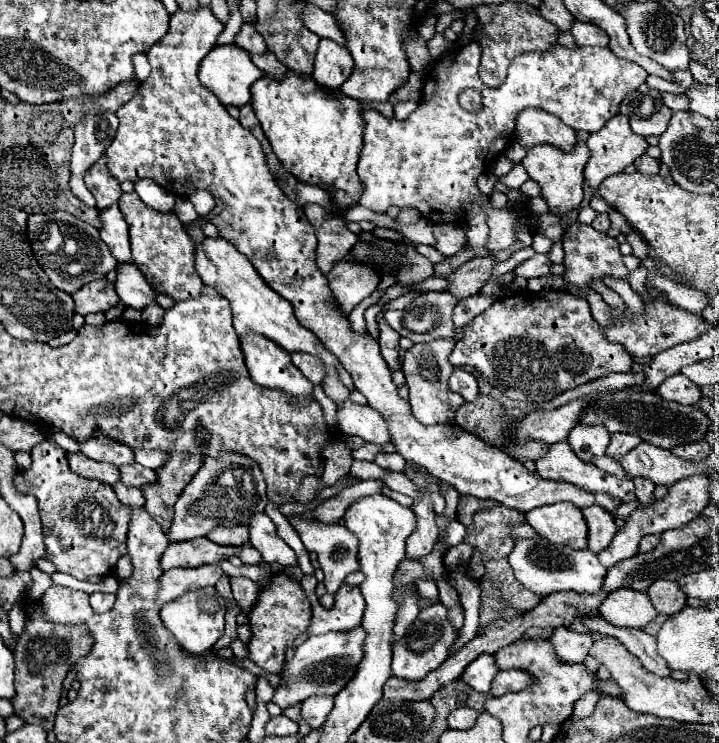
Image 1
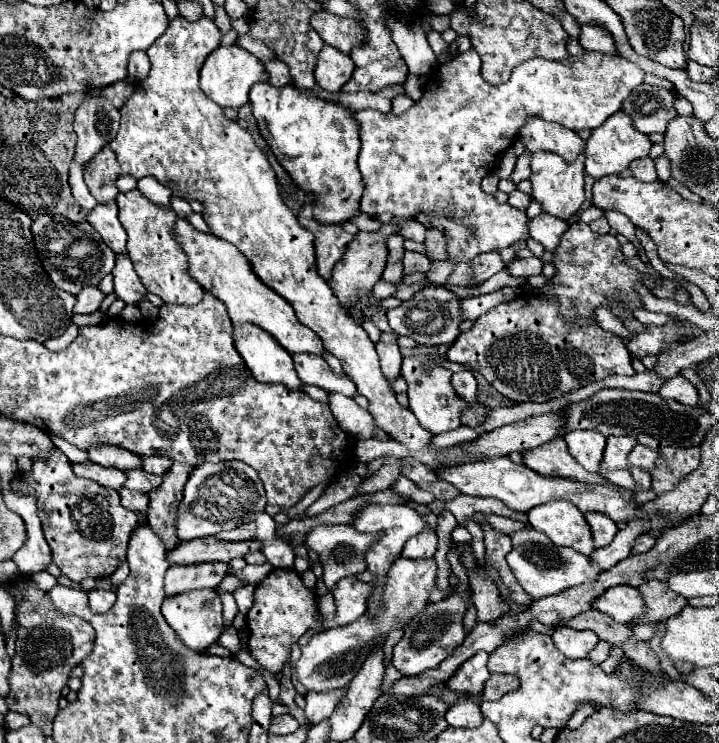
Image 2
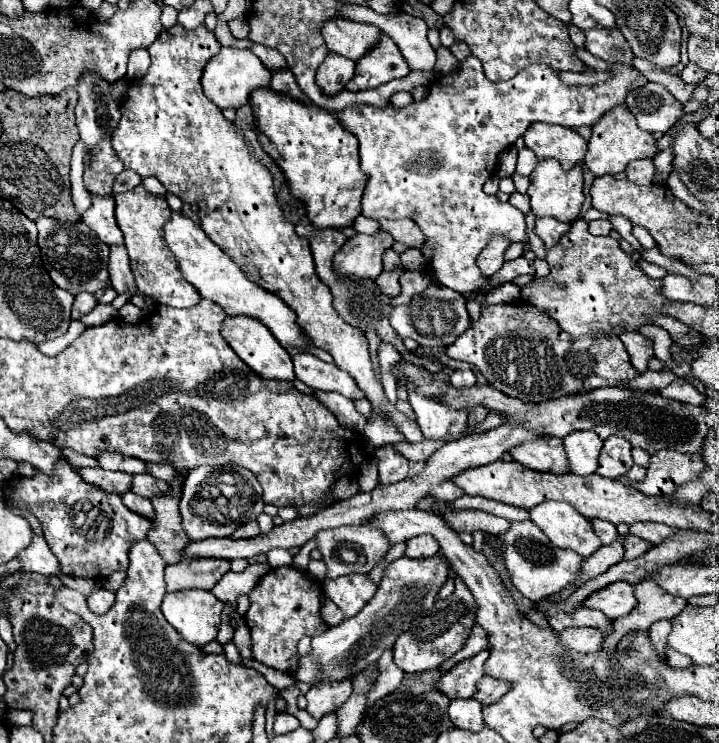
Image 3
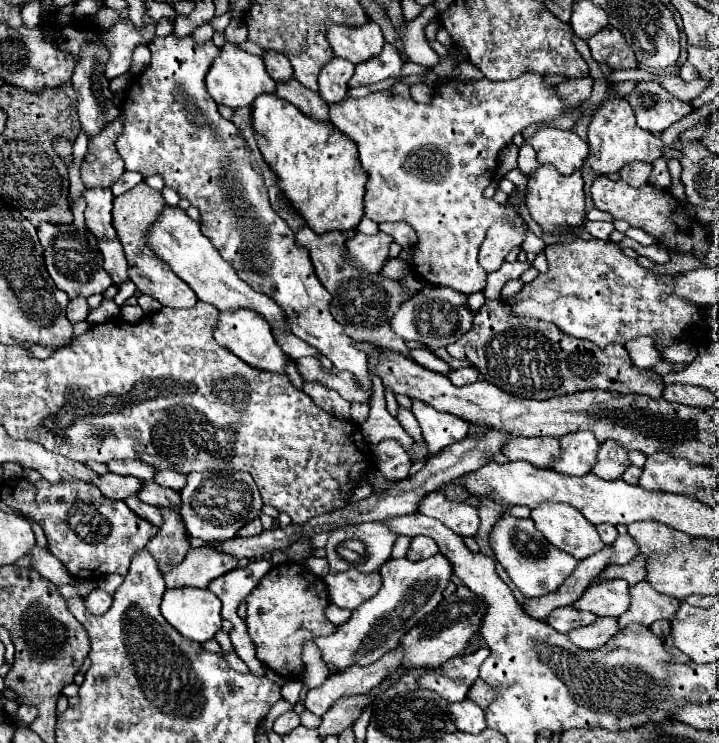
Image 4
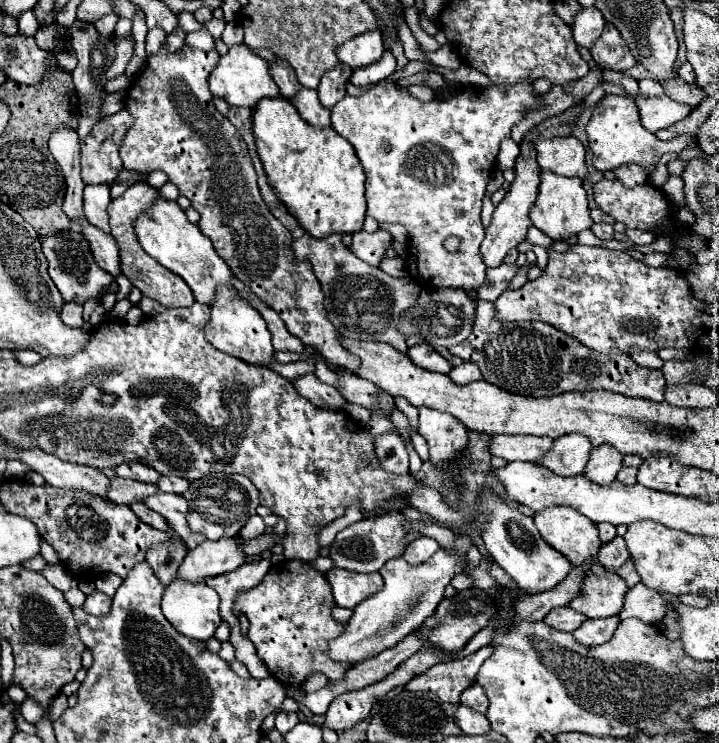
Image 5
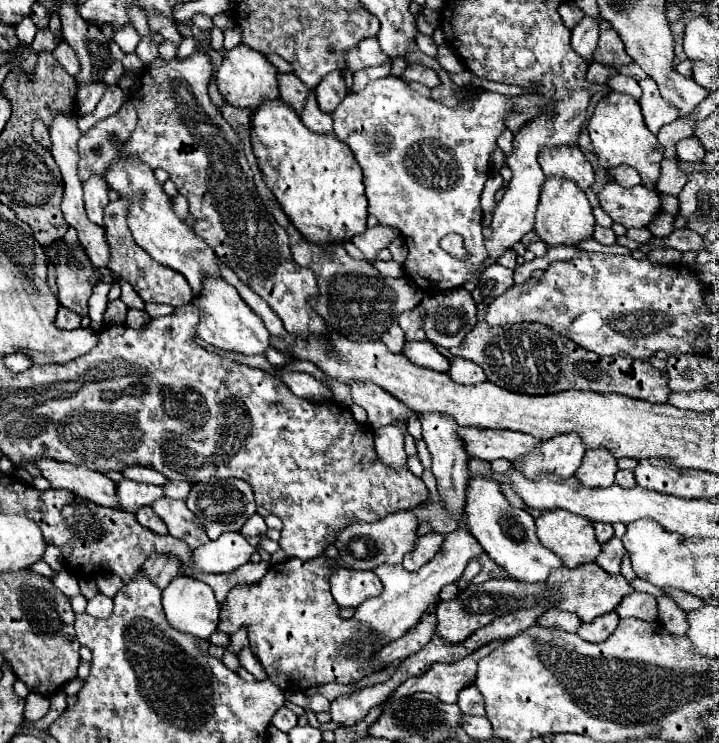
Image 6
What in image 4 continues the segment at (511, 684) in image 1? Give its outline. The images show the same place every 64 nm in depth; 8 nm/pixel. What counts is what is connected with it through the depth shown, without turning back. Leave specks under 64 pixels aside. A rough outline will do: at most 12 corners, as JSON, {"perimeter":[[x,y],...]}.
{"perimeter":[[482,678],[468,692],[480,708],[488,708],[496,690]]}

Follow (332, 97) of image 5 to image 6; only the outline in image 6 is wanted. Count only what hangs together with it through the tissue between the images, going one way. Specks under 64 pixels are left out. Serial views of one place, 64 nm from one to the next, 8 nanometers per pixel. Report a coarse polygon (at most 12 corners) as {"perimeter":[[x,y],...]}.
{"perimeter":[[334,70],[316,88],[318,106],[332,112],[348,94],[344,70]]}

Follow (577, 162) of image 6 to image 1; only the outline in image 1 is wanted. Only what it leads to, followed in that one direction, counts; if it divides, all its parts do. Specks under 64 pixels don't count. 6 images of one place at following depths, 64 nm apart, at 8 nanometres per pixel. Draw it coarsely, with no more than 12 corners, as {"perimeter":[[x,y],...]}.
{"perimeter":[[540,108],[516,118],[514,138],[524,148],[552,144],[570,150],[576,130]]}

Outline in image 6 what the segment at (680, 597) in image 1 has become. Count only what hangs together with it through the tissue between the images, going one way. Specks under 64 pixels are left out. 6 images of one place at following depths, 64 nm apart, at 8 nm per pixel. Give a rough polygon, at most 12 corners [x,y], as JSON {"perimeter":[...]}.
{"perimeter":[[634,590],[616,608],[620,618],[658,620],[652,594]]}

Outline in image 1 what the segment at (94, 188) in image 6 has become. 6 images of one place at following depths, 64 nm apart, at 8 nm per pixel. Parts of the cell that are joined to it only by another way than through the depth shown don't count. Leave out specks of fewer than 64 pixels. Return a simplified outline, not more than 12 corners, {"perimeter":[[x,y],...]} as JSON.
{"perimeter":[[118,204],[100,212],[100,238],[118,262],[134,262]]}

